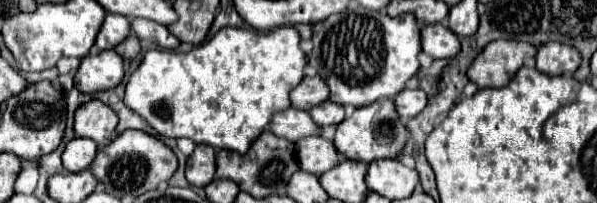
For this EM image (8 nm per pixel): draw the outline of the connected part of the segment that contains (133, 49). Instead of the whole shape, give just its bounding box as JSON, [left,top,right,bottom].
[117,35,139,61]

